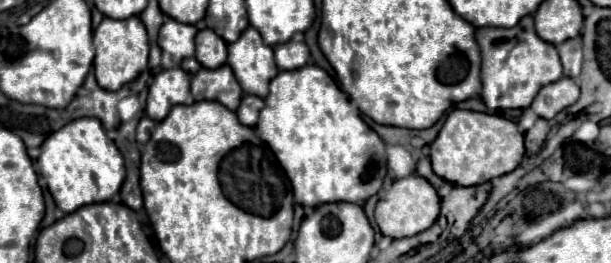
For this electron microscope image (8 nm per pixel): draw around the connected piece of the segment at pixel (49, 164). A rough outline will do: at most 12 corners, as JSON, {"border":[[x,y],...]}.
{"border":[[74,119],[36,161],[64,213],[110,201],[124,159],[98,119]]}

